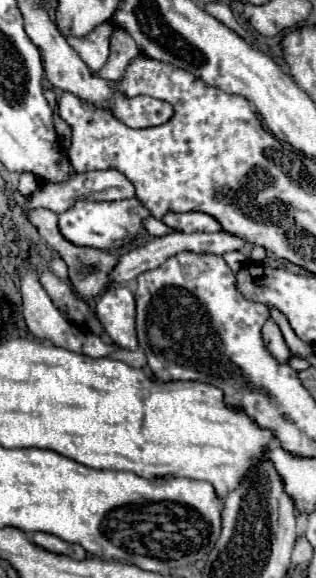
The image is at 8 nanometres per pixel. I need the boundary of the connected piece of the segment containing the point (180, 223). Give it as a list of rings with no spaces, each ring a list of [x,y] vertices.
[[[188,212],[188,214],[166,214],[164,216],[166,226],[170,226],[176,232],[220,232],[220,224],[200,212]]]

